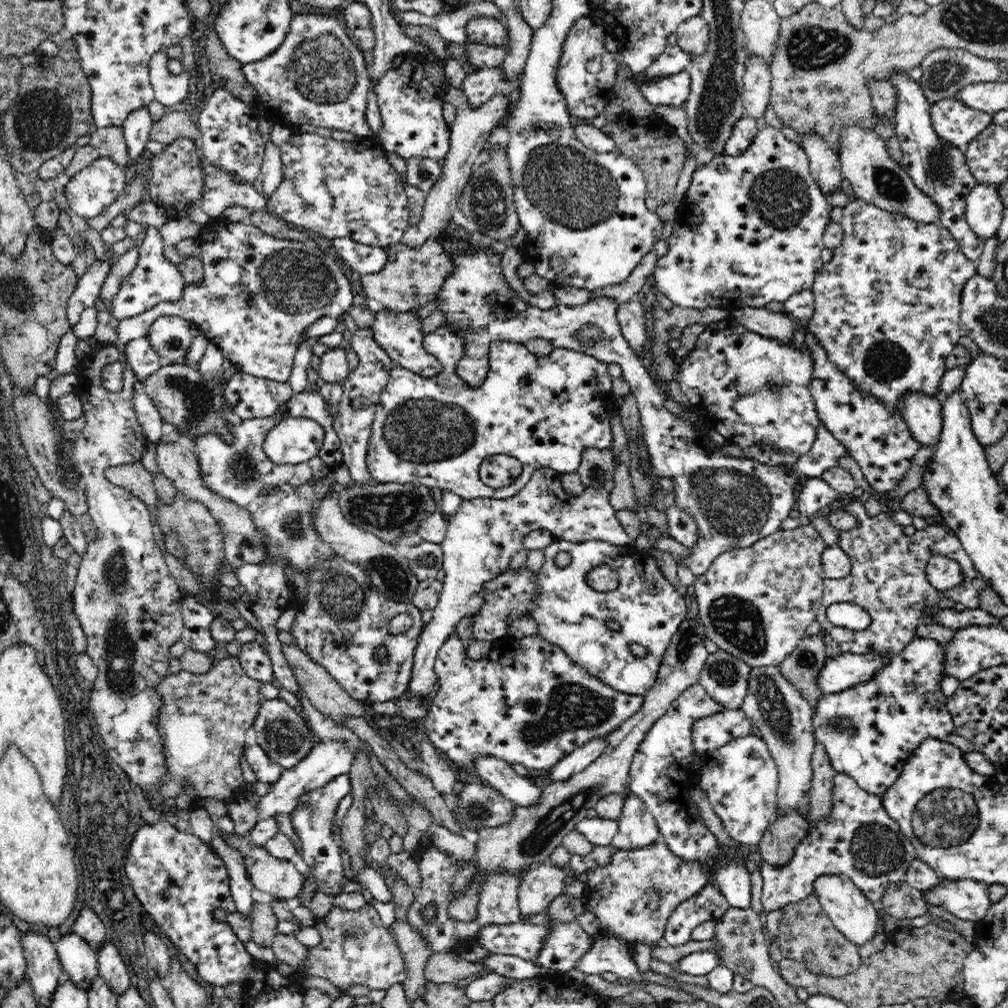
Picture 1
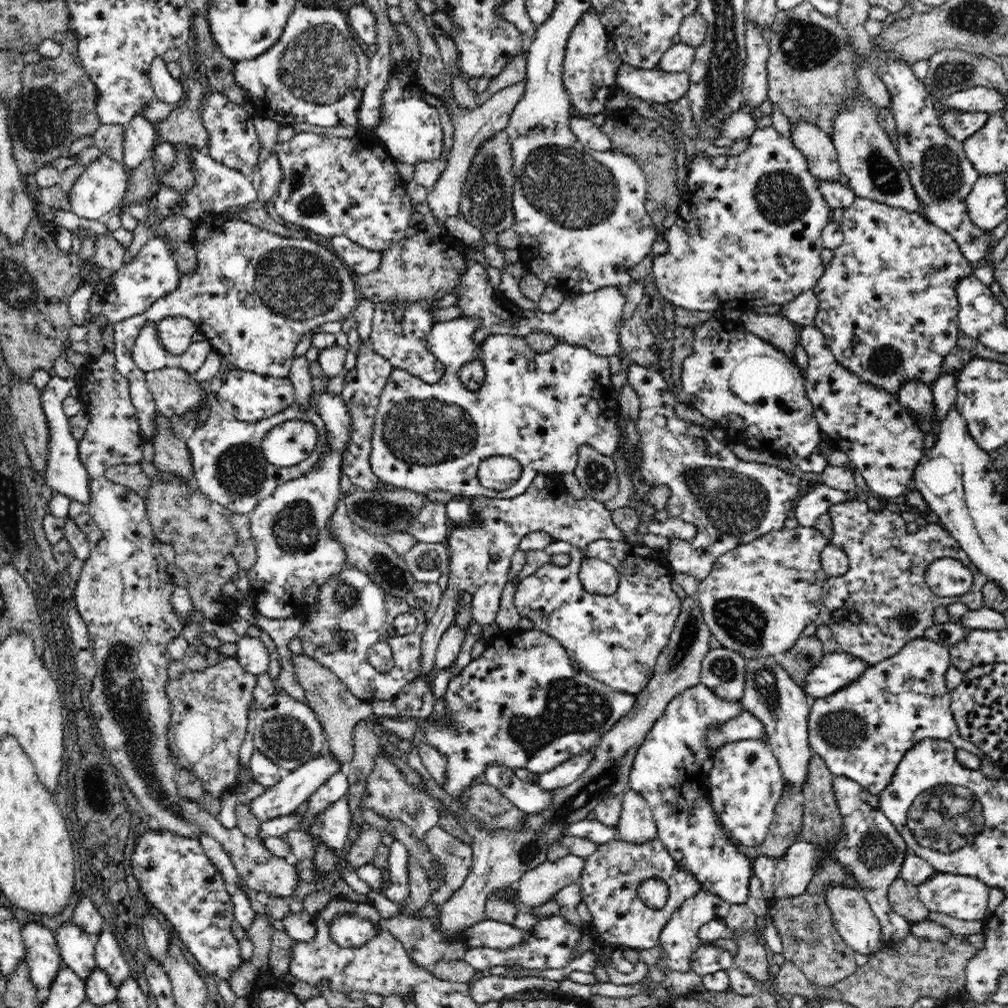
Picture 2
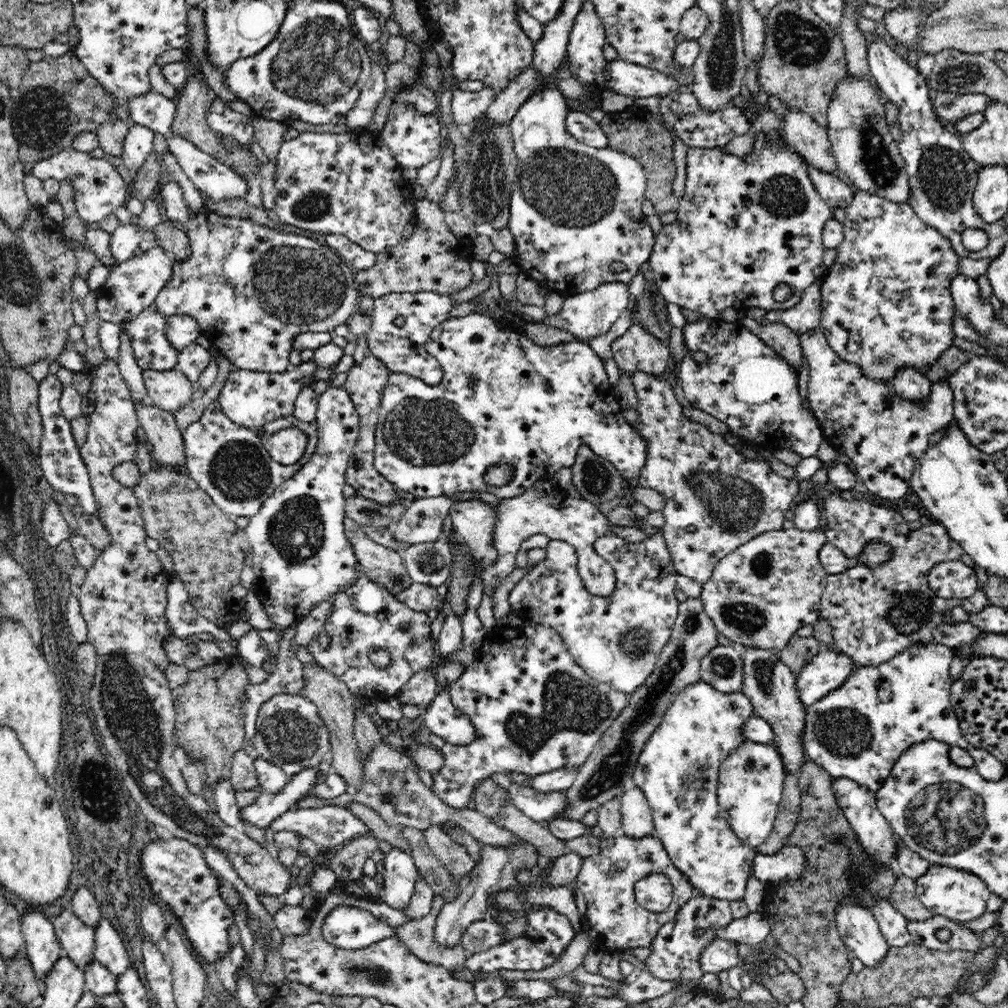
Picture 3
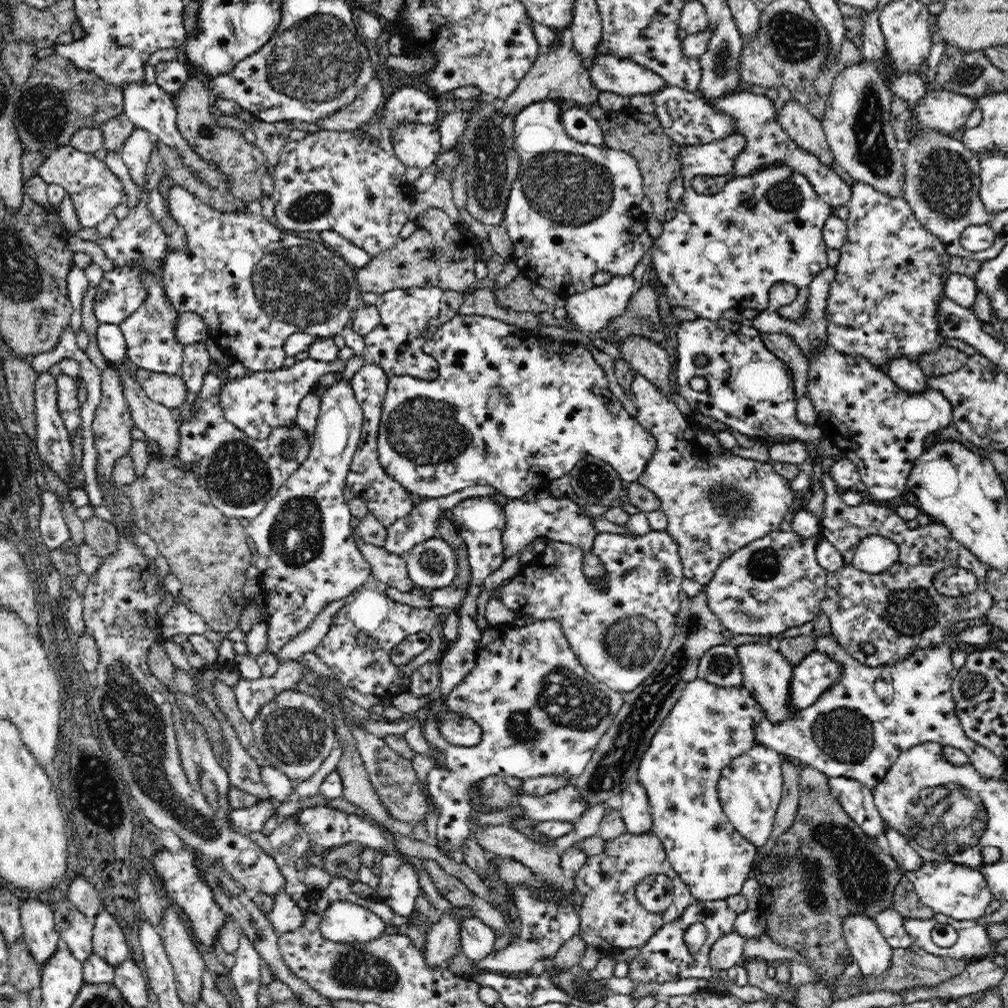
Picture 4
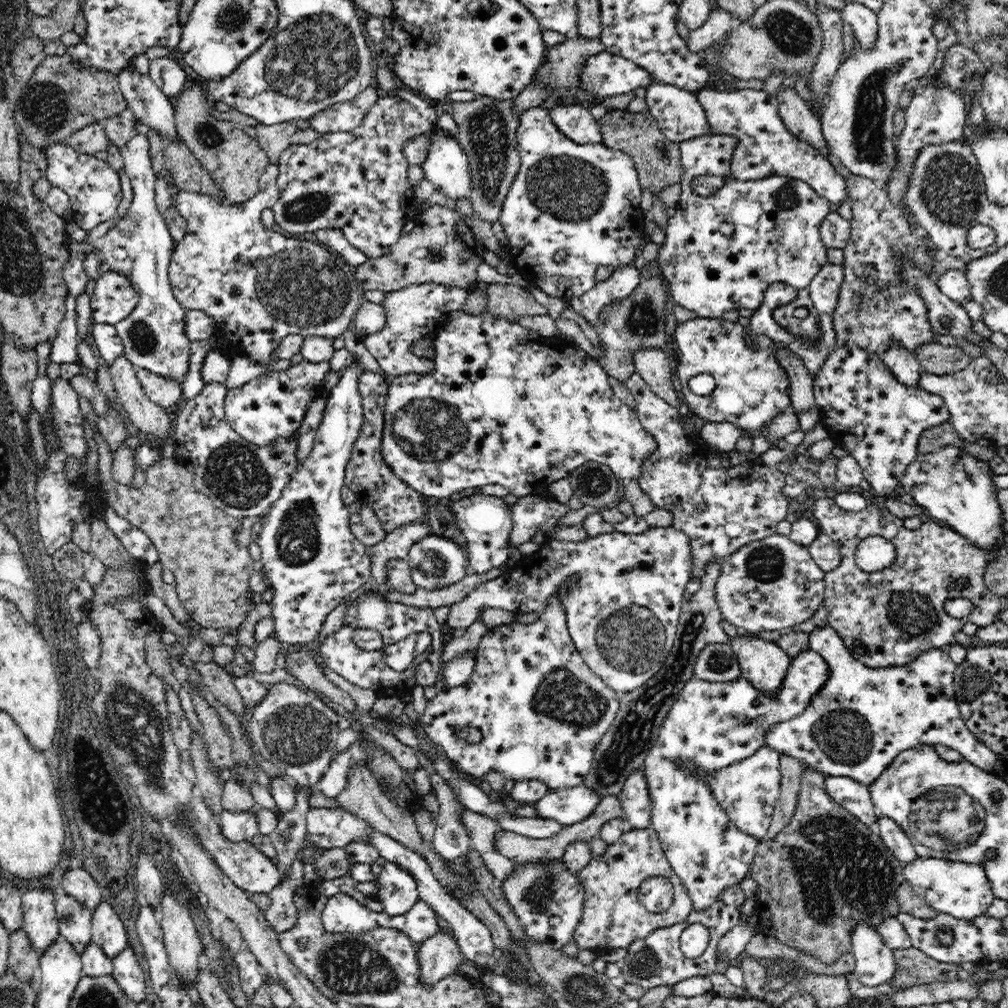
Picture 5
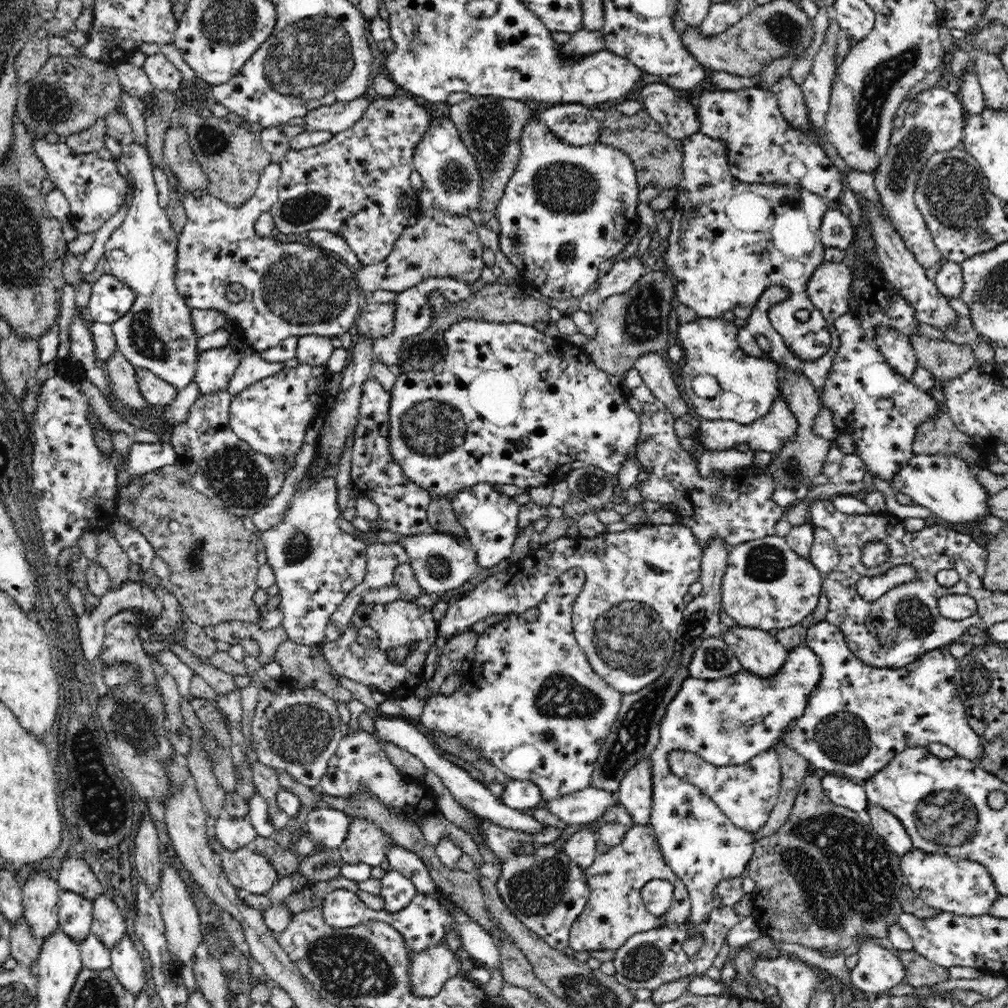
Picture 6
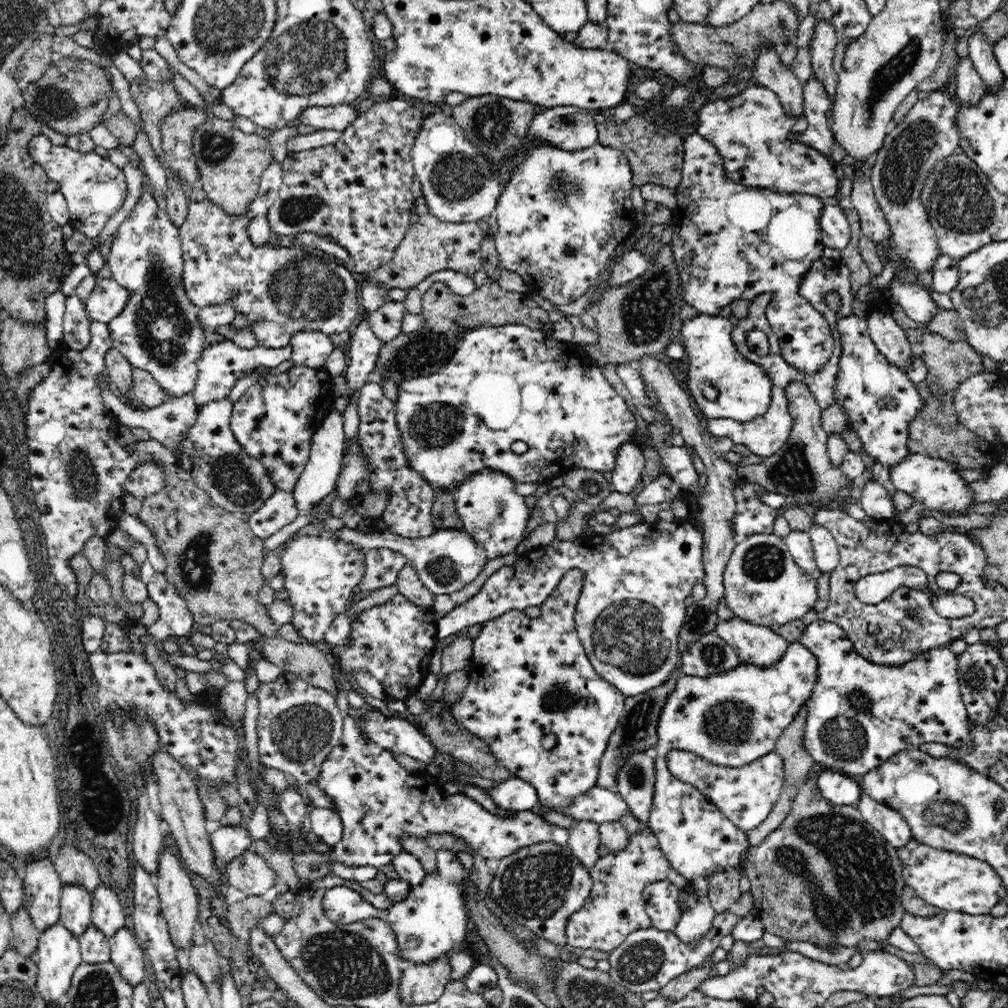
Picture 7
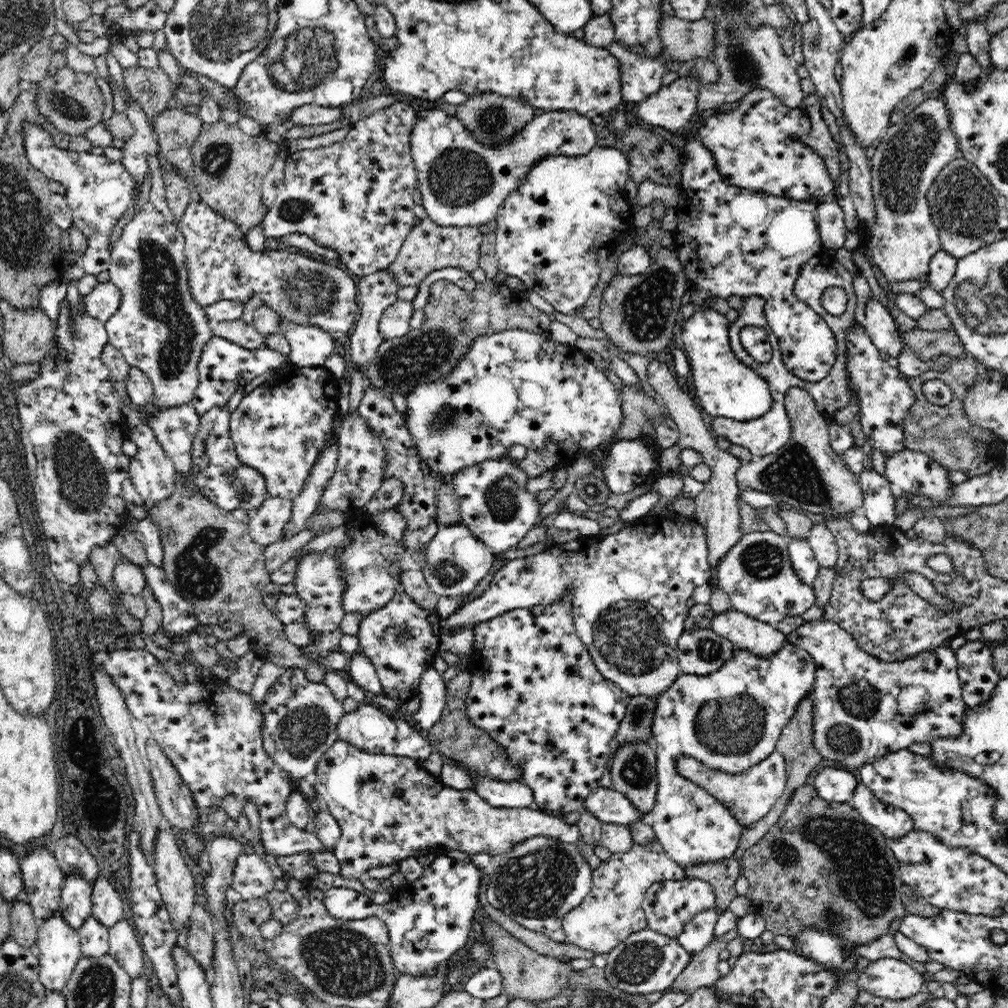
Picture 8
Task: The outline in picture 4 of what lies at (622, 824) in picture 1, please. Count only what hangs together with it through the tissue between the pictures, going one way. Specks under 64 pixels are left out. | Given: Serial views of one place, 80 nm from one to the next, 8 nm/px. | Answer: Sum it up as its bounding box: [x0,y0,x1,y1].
[621,781,652,834]

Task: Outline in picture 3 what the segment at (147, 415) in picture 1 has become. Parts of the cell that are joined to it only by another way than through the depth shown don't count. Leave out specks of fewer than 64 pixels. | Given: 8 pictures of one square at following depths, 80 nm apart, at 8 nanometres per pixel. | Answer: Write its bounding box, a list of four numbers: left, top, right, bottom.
[116,177,361,404]

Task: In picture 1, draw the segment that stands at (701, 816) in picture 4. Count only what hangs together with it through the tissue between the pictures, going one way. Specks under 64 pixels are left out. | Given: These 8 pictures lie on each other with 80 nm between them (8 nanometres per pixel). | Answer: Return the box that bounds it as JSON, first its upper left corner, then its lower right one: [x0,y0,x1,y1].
[628,683,752,910]

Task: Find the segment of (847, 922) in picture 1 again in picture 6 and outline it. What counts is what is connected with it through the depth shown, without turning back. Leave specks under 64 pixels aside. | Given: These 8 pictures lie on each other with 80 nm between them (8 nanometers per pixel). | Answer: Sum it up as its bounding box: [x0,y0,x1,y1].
[850,935,906,997]

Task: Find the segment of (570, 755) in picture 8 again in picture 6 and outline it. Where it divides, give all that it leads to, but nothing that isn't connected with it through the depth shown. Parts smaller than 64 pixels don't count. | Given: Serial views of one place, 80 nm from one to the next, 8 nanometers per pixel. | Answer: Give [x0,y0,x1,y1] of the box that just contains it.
[419,568,624,802]

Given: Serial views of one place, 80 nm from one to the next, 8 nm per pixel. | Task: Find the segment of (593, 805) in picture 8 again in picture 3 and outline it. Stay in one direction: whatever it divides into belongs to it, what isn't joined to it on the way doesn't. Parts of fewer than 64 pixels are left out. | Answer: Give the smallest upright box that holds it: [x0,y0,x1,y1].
[492,773,566,823]

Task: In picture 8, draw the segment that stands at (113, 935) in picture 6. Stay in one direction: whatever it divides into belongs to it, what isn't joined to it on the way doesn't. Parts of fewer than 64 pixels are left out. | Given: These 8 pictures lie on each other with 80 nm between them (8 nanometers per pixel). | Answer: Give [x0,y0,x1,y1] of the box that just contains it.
[91,874,124,929]

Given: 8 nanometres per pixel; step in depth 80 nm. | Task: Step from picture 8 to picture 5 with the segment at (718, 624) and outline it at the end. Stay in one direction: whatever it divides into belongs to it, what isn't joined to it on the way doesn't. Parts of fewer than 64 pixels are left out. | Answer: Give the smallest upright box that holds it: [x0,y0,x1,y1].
[731,635,791,693]

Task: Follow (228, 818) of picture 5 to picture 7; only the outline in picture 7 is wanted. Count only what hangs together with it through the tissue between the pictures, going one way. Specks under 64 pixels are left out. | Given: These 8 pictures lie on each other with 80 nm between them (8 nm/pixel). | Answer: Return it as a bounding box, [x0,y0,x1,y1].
[211,822,252,867]

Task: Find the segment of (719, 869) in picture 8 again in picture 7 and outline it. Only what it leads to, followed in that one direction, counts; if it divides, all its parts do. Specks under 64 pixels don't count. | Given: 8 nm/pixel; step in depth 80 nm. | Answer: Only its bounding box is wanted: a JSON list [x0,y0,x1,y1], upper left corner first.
[707,868,744,914]

